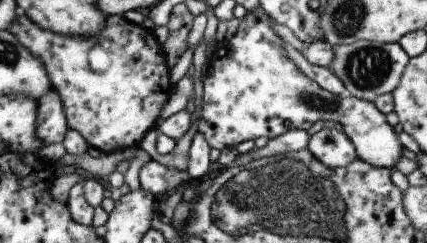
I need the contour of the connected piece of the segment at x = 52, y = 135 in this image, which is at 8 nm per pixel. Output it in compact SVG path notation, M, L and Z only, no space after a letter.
M46 90L37 101L37 136L43 145L58 143L68 131L60 96L56 90Z

